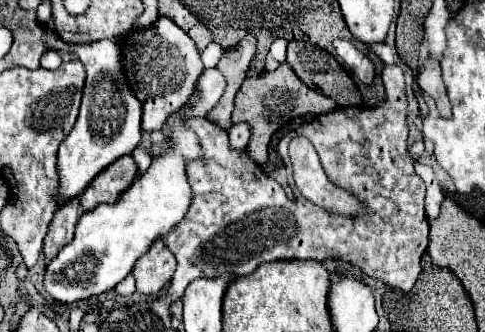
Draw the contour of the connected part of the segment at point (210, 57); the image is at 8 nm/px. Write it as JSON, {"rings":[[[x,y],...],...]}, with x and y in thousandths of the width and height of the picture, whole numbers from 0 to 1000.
{"rings":[[[431,130],[423,142],[423,154],[414,160],[414,178],[419,178],[423,208],[443,208],[447,190],[452,190],[452,178],[456,178],[456,166],[460,166],[460,142],[447,136],[447,130]]]}

